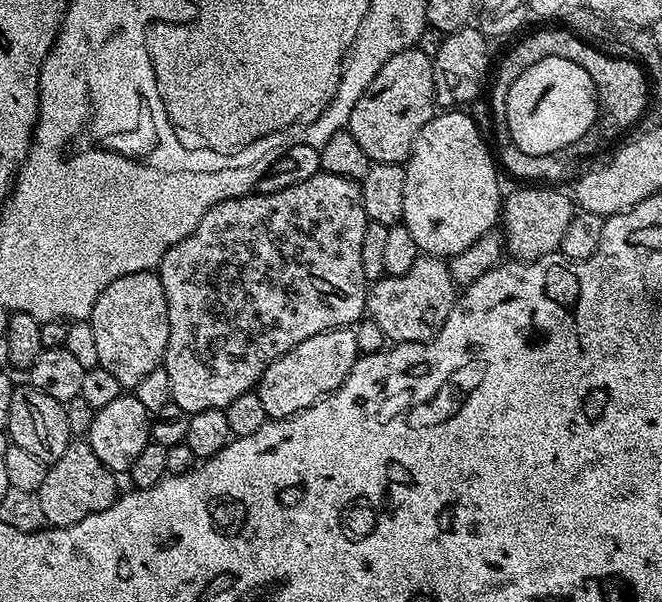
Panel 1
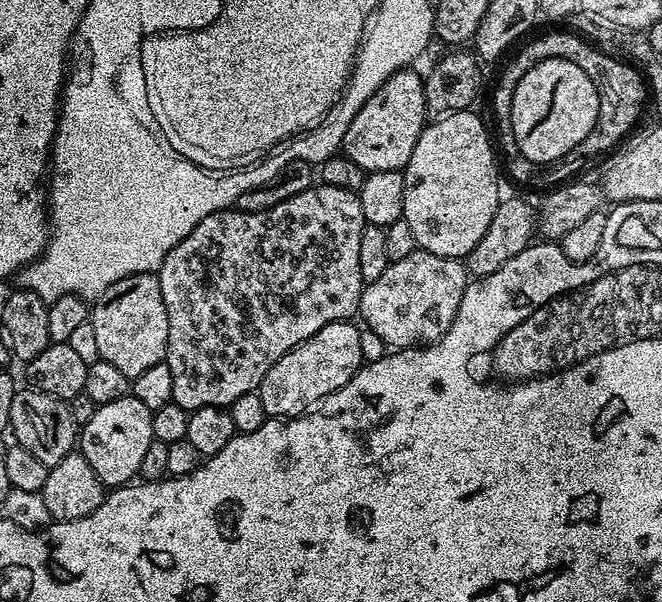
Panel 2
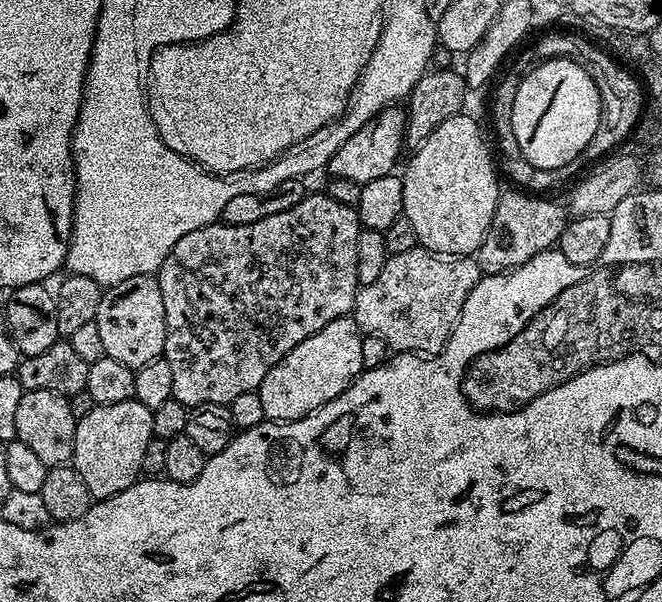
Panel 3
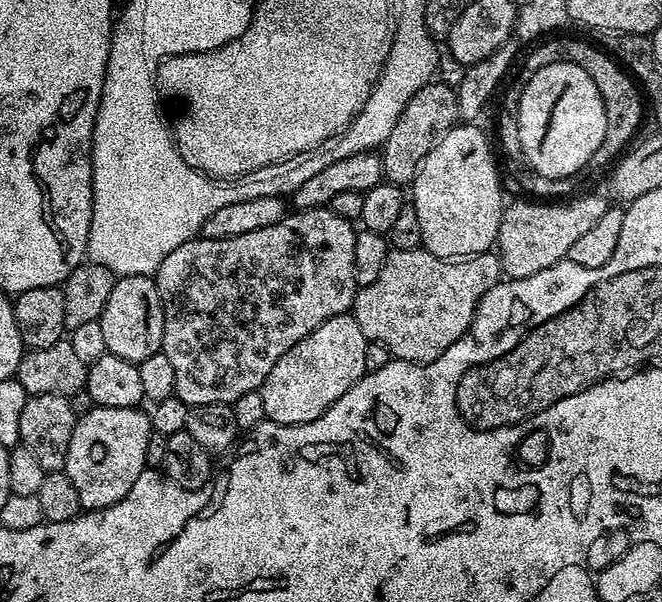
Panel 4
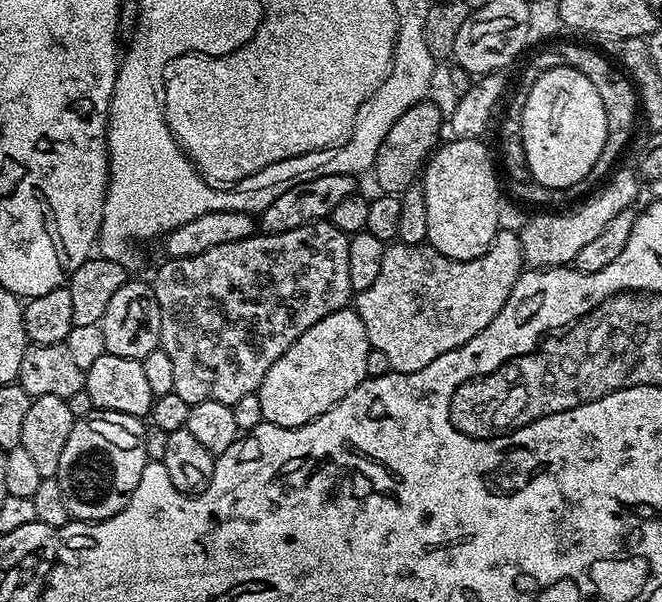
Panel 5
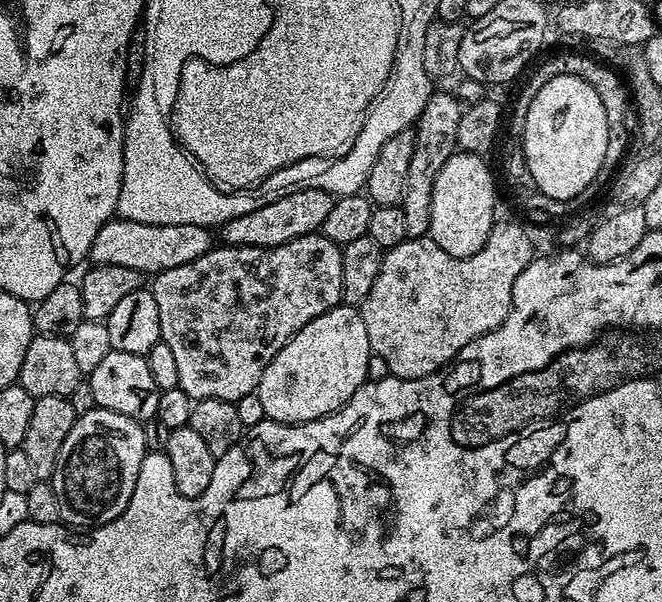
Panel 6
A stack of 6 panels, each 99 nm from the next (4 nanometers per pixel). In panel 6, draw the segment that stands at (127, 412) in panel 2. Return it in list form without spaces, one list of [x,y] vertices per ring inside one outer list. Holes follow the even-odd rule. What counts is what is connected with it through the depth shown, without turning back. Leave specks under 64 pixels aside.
[[[98,407],[77,416],[62,450],[58,450],[50,481],[58,494],[61,521],[76,530],[91,530],[118,518],[134,494],[145,451],[141,421]]]

